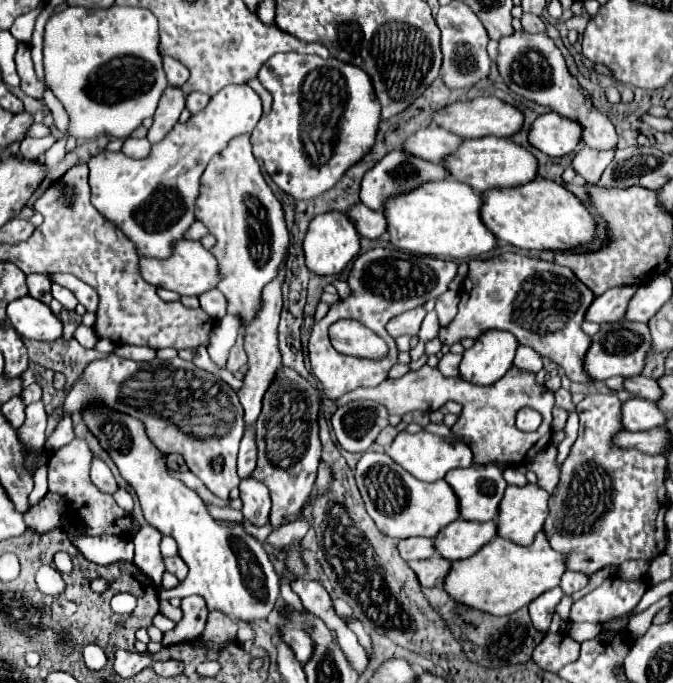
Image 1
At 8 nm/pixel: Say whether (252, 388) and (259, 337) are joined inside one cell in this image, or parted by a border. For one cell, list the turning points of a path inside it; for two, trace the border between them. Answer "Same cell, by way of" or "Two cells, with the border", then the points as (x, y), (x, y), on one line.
Same cell, by way of (262, 363)

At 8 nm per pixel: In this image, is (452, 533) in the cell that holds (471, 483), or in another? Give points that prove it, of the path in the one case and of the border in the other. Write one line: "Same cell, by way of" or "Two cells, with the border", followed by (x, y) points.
Two cells, with the border (460, 517), (463, 520), (473, 521), (474, 523), (485, 523), (491, 520), (496, 521)

